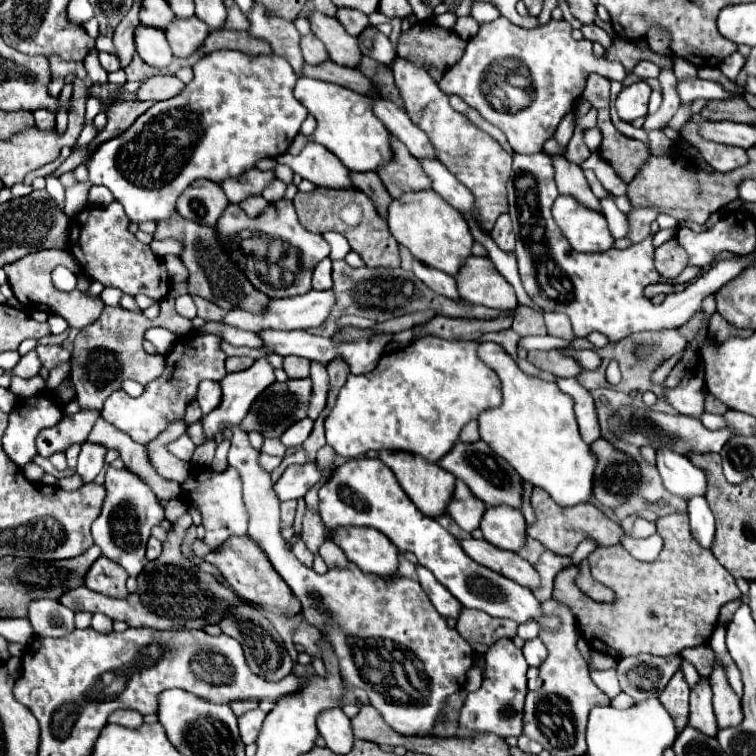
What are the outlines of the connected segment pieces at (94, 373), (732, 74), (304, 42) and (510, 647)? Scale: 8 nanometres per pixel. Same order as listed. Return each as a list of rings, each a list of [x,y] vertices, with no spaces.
[[[168,296],[162,300],[162,310],[153,320],[148,320],[142,312],[124,310],[120,306],[104,306],[100,318],[94,322],[94,338],[92,338],[92,328],[90,328],[90,338],[88,338],[88,326],[78,332],[74,340],[74,352],[72,352],[72,382],[76,388],[76,400],[80,404],[80,410],[100,412],[104,400],[114,390],[118,390],[120,382],[126,378],[146,384],[162,374],[164,356],[148,354],[142,348],[144,332],[152,327],[165,328],[180,336],[192,330],[192,322],[176,314],[174,298]]]
[[[734,52],[734,54],[730,54],[730,58],[726,58],[726,60],[720,64],[720,70],[722,70],[722,74],[724,74],[726,78],[736,80],[736,76],[738,76],[738,72],[742,70],[744,64],[746,64],[746,58],[744,58],[740,52]]]
[[[308,34],[308,36],[302,36],[300,38],[300,50],[302,50],[302,56],[308,64],[316,66],[316,64],[322,64],[328,60],[328,54],[326,54],[326,48],[322,46],[322,42],[314,36],[314,34]]]
[[[502,638],[490,650],[484,654],[486,670],[484,670],[484,682],[480,690],[470,692],[458,720],[458,732],[456,736],[474,738],[482,732],[492,732],[498,736],[520,736],[522,734],[522,710],[524,710],[524,696],[526,696],[526,670],[528,664],[524,660],[524,654],[520,648],[514,646],[512,640]]]

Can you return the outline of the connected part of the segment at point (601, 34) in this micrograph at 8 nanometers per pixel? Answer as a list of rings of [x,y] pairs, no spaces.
[[[584,24],[580,30],[582,30],[584,38],[588,38],[590,42],[600,42],[606,50],[610,48],[610,44],[608,44],[610,42],[610,36],[600,26],[596,26],[596,24]]]

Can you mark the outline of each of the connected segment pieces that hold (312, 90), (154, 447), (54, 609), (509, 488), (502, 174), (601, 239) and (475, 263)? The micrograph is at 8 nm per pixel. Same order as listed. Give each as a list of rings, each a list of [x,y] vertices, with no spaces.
[[[304,76],[298,78],[298,82],[294,86],[294,96],[316,118],[316,130],[312,136],[314,142],[326,146],[332,154],[336,154],[338,160],[348,170],[356,170],[356,172],[376,170],[380,164],[386,164],[392,158],[388,130],[374,116],[372,102],[368,96],[362,96],[362,94],[342,88],[338,84],[304,78]]]
[[[184,422],[180,424],[172,424],[172,428],[164,434],[160,434],[158,438],[154,438],[152,442],[146,444],[146,450],[148,450],[148,460],[150,464],[154,466],[154,470],[166,478],[166,480],[174,480],[174,482],[184,482],[190,474],[190,462],[184,462],[180,458],[176,458],[174,454],[168,452],[166,444],[172,440],[172,438],[178,438],[182,432],[184,432]]]
[[[34,600],[28,606],[28,620],[36,636],[60,638],[74,630],[74,612],[58,600]]]
[[[478,440],[472,444],[458,442],[454,448],[438,462],[444,470],[454,474],[456,478],[464,480],[464,484],[470,488],[470,492],[480,498],[486,506],[496,506],[496,504],[510,504],[514,508],[520,508],[522,504],[522,478],[516,474],[516,470],[502,458],[498,456],[486,442]]]
[[[398,58],[398,62],[392,64],[392,74],[406,114],[422,132],[426,132],[430,144],[434,146],[436,158],[474,194],[478,222],[484,232],[490,232],[494,228],[496,218],[508,212],[506,182],[512,170],[512,156],[492,136],[476,128],[464,114],[456,112],[450,106],[448,96],[436,86],[436,82],[426,70],[414,66],[404,58]]]
[[[558,196],[552,216],[576,252],[604,252],[614,244],[606,218],[584,208],[572,196]]]
[[[470,256],[454,280],[458,282],[458,294],[462,300],[504,312],[518,308],[514,288],[494,268],[490,258]]]

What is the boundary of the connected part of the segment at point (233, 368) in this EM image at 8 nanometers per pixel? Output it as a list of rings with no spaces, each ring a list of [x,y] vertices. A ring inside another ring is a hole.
[[[242,356],[242,358],[228,358],[228,360],[226,360],[226,370],[228,370],[228,372],[240,372],[240,370],[250,368],[252,362],[254,362],[254,360],[248,358],[248,356]]]

